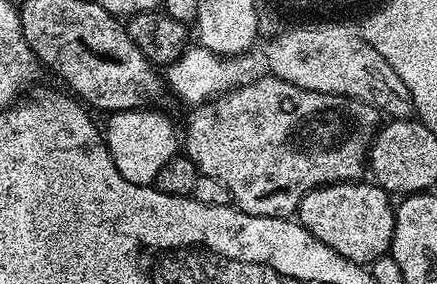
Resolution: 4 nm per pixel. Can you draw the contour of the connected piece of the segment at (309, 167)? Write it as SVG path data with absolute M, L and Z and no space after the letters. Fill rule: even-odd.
M258 77L248 85L238 85L190 110L185 133L185 153L200 174L229 187L234 208L254 217L290 218L309 191L340 181L357 181L369 165L371 143L381 128L381 114L369 103L309 91L276 77Z

